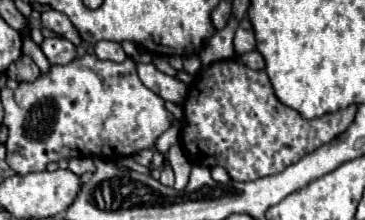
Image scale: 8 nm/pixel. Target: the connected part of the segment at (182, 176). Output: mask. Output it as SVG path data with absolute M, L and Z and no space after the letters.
M180 142L170 148L170 152L168 152L168 162L170 162L172 170L174 170L174 188L178 191L184 190L189 181L192 164L188 162L188 158L186 158L184 148L182 148Z

